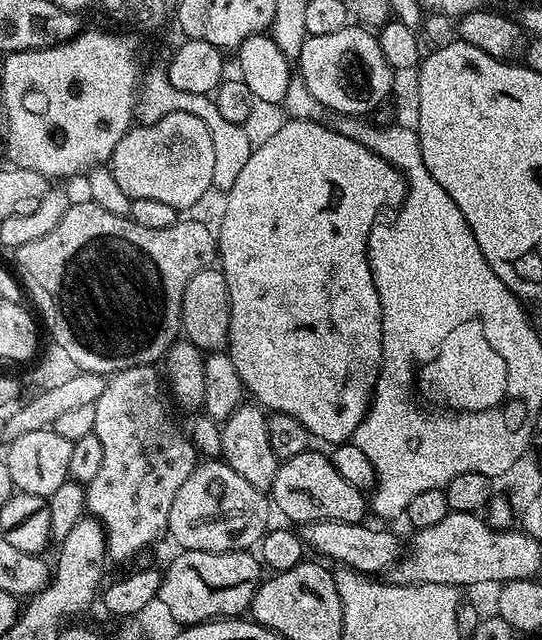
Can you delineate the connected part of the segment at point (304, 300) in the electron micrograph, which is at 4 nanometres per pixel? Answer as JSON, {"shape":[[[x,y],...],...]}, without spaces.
{"shape":[[[294,118],[285,123],[266,142],[254,145],[247,164],[239,171],[235,184],[227,192],[225,211],[221,214],[221,230],[216,231],[219,268],[227,280],[229,289],[229,341],[227,352],[243,380],[246,391],[253,394],[262,407],[278,414],[295,416],[303,420],[314,439],[322,438],[328,444],[340,444],[352,439],[353,433],[365,418],[369,404],[373,400],[373,390],[377,387],[377,377],[381,374],[381,305],[379,292],[375,288],[373,273],[369,267],[369,233],[378,225],[377,213],[384,206],[400,207],[405,200],[407,183],[405,175],[392,163],[381,158],[373,150],[368,150],[361,142],[343,136],[317,120]]]}

